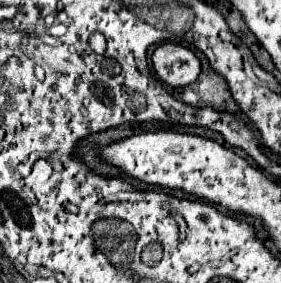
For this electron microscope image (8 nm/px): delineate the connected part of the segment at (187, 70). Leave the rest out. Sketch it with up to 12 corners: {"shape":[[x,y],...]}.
{"shape":[[163,43],[153,69],[163,83],[185,87],[201,59],[181,43]]}

